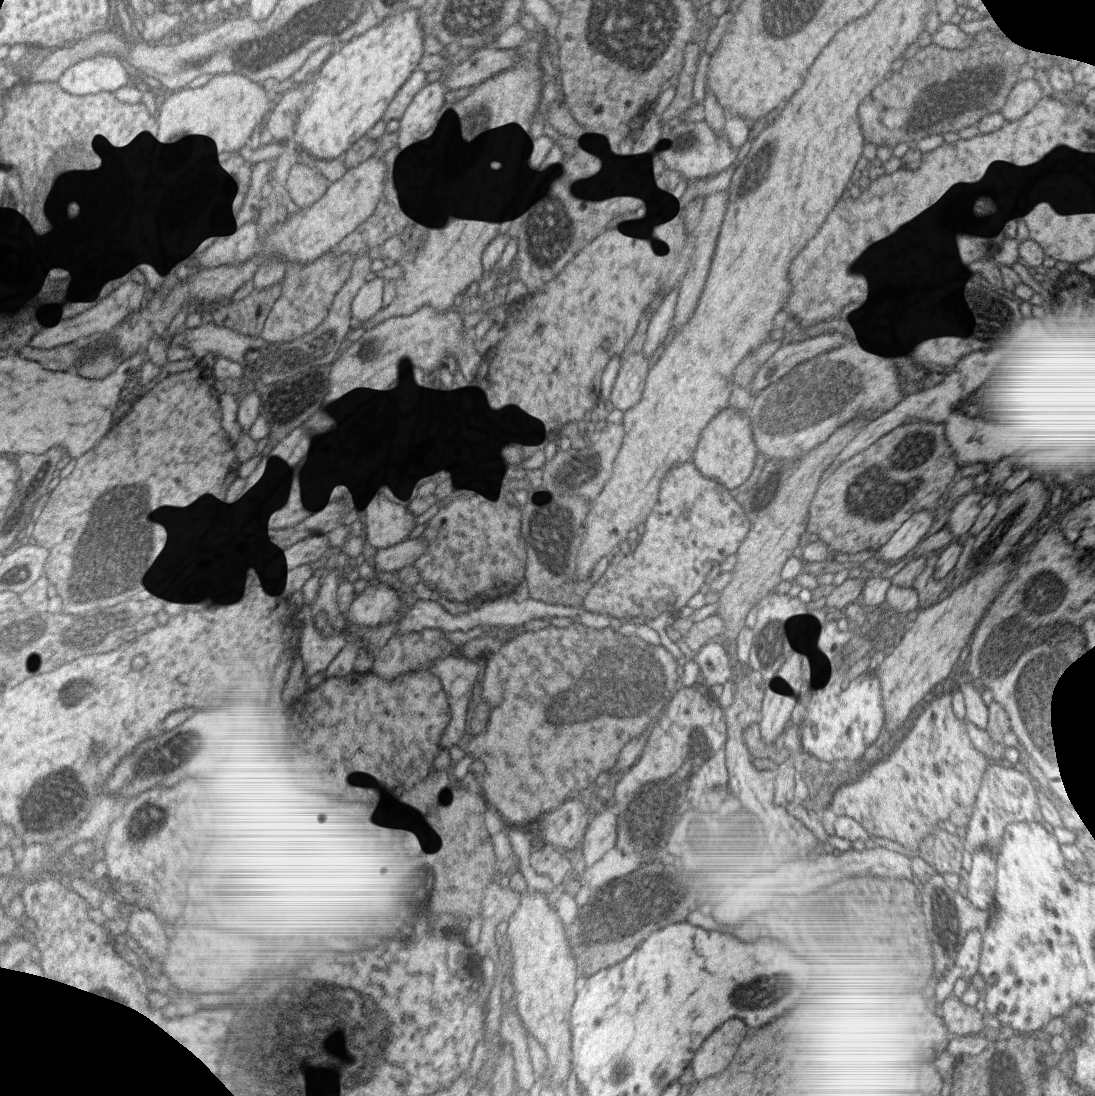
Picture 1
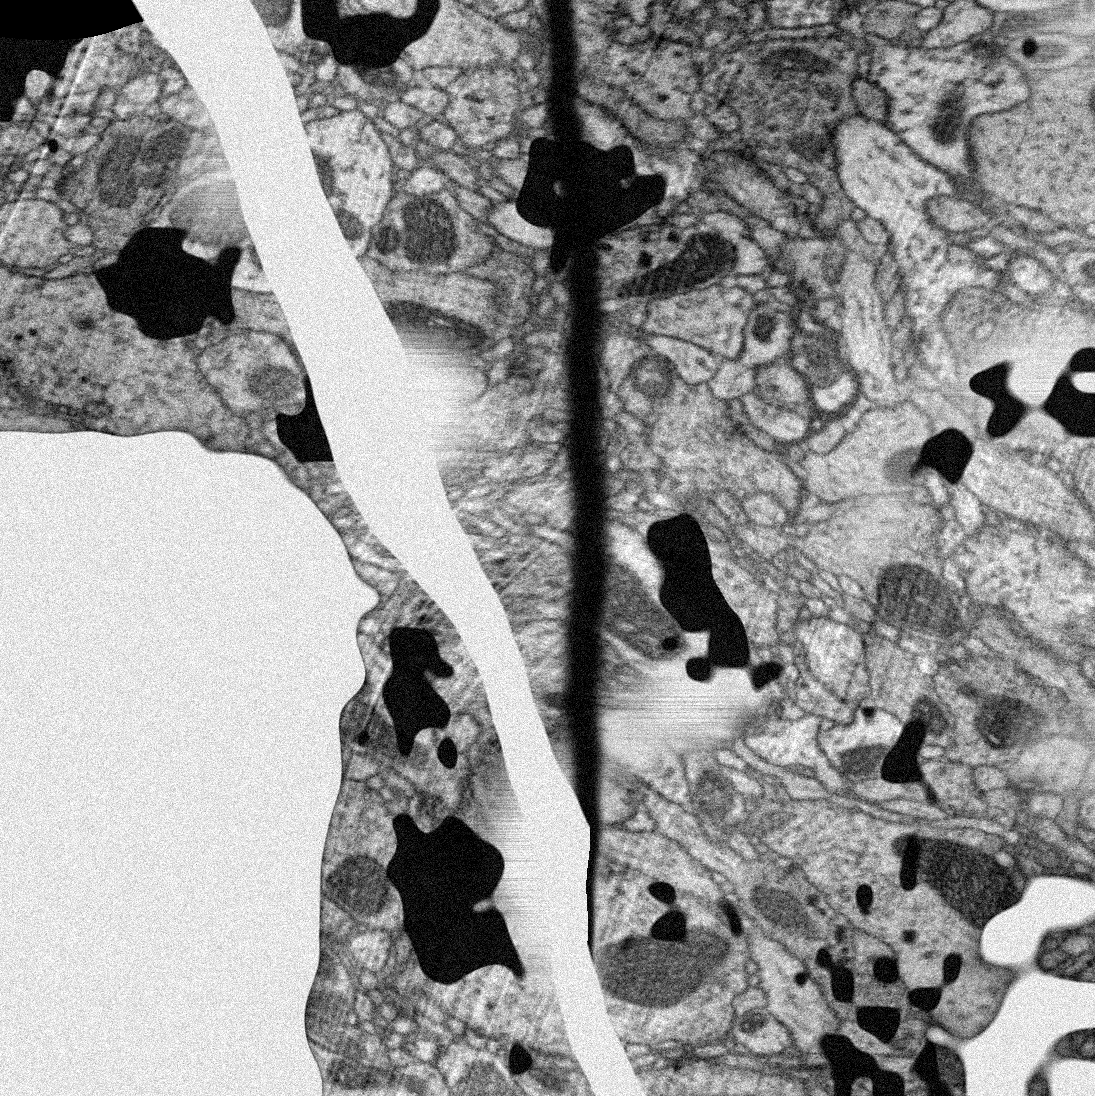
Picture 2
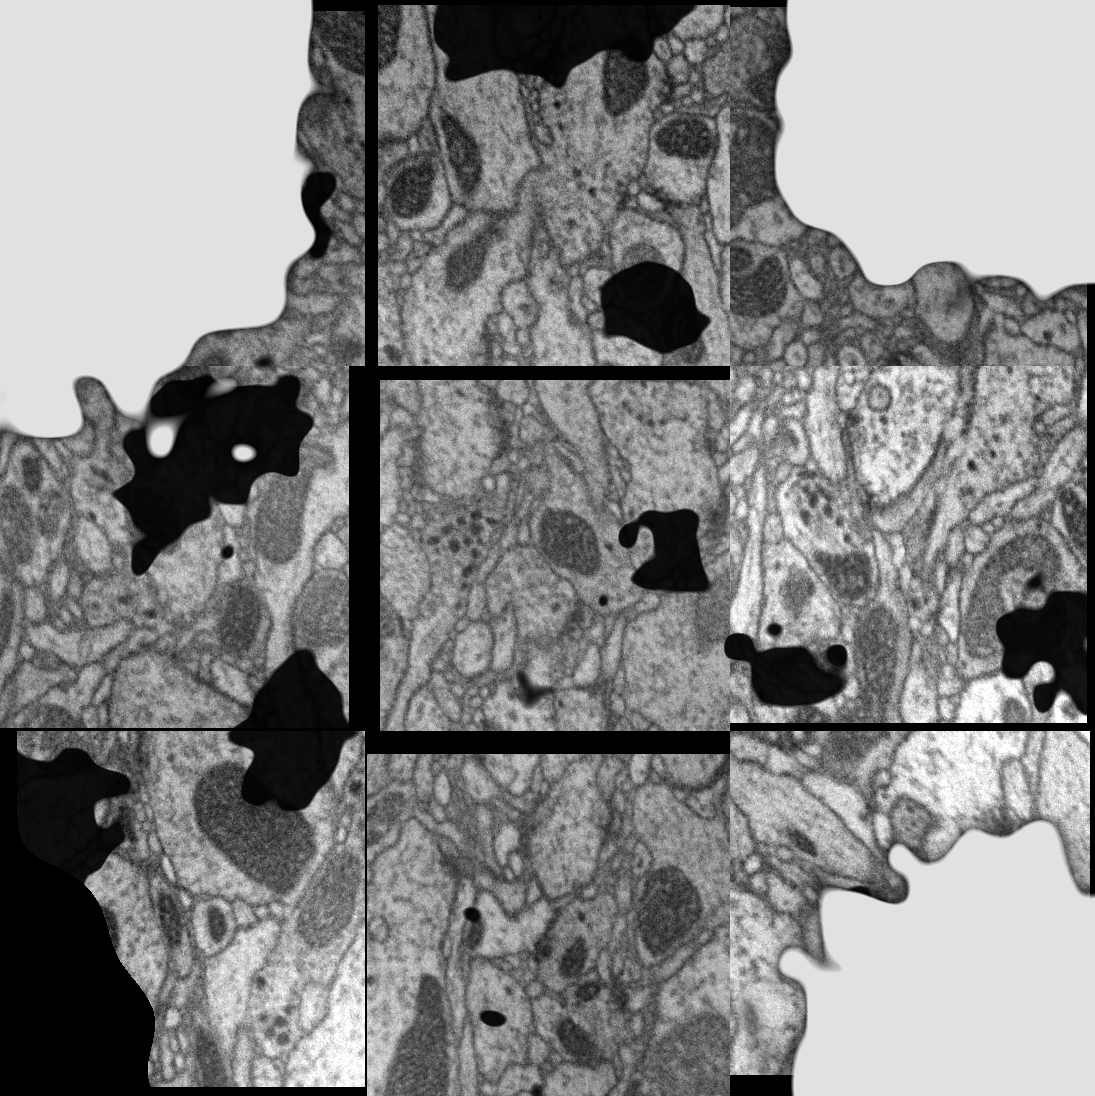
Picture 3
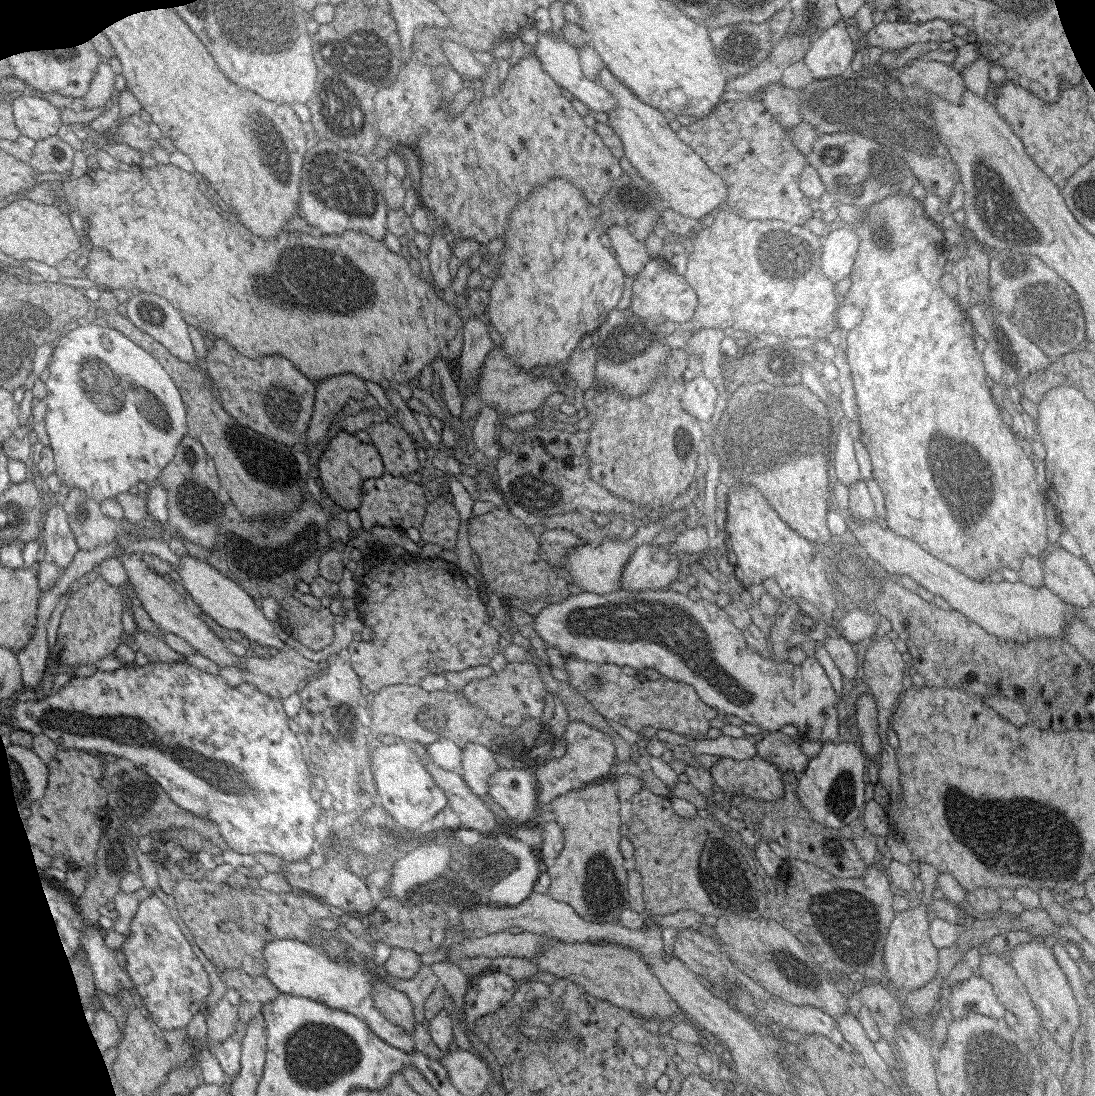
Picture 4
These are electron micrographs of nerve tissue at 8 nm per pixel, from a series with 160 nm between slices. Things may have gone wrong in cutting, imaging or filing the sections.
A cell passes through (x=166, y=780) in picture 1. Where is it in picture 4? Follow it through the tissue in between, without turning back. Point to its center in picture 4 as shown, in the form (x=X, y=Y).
(x=830, y=788)

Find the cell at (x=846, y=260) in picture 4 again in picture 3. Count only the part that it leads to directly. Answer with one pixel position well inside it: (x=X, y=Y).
(x=95, y=551)

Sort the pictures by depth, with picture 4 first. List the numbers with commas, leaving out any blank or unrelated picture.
4, 2, 3, 1

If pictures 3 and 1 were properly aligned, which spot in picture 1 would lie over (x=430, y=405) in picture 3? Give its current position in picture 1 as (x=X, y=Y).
(x=556, y=327)

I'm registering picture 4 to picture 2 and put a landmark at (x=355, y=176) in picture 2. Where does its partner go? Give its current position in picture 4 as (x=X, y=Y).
(x=121, y=449)

